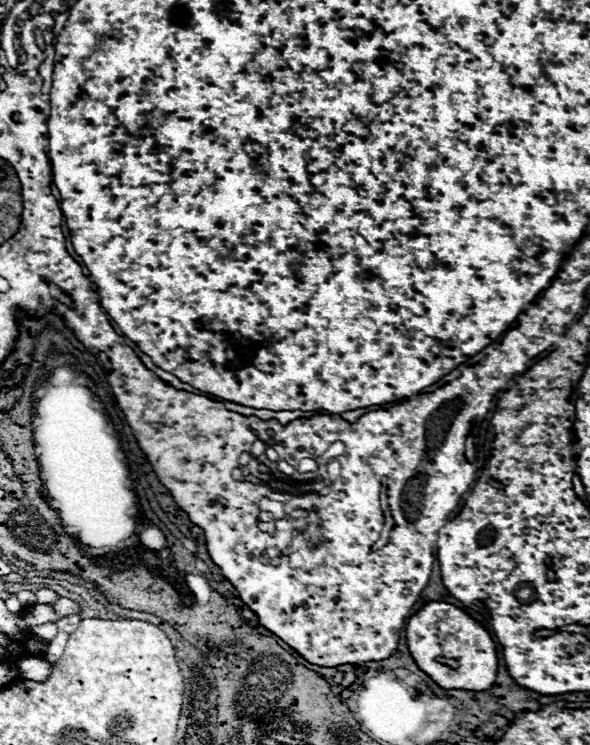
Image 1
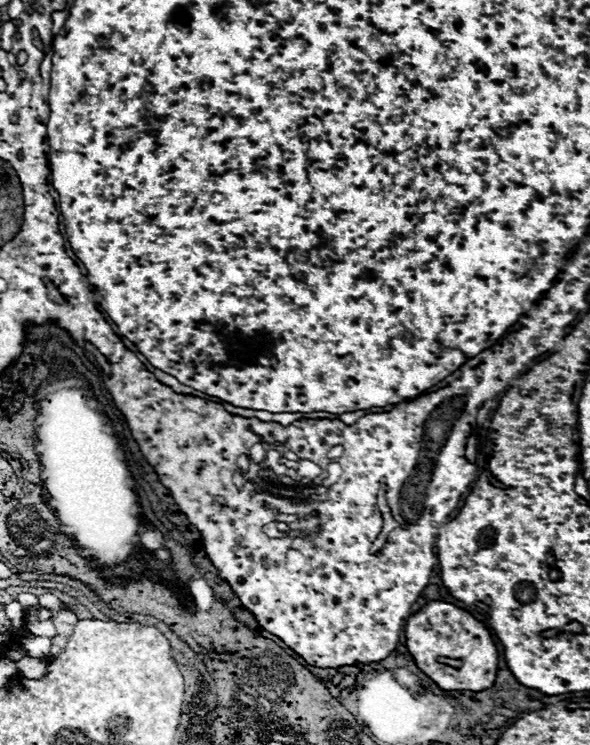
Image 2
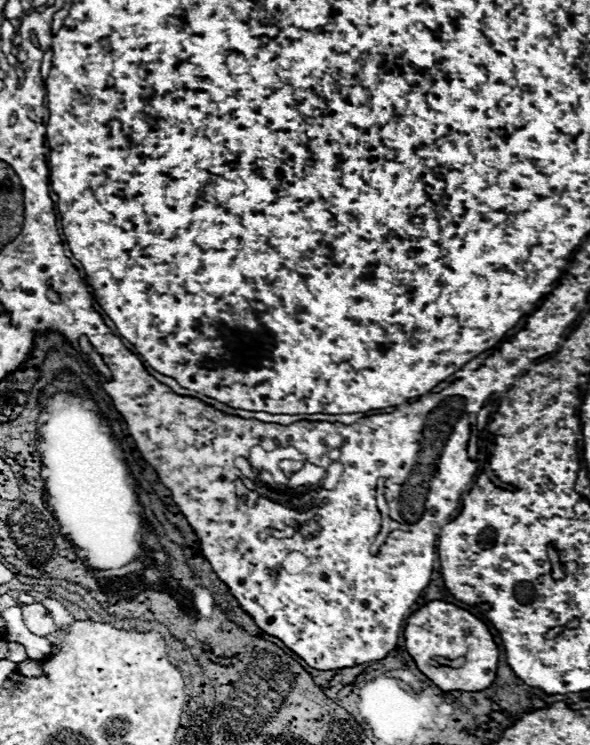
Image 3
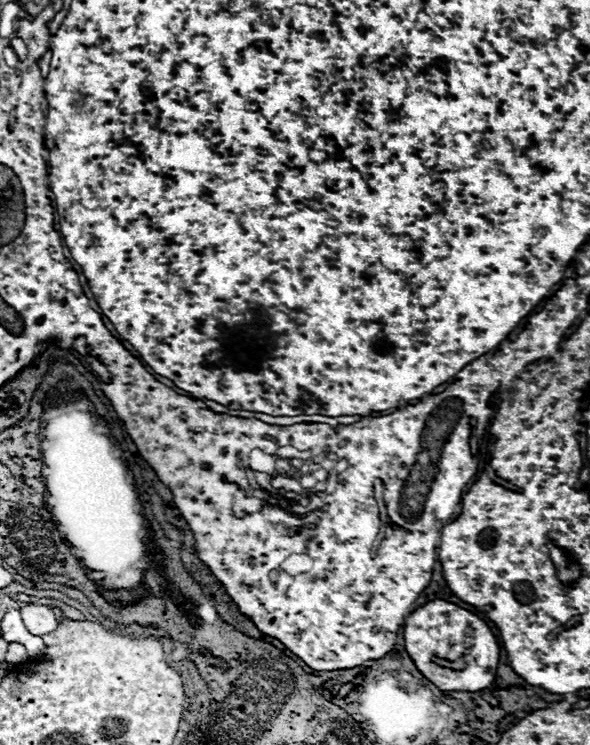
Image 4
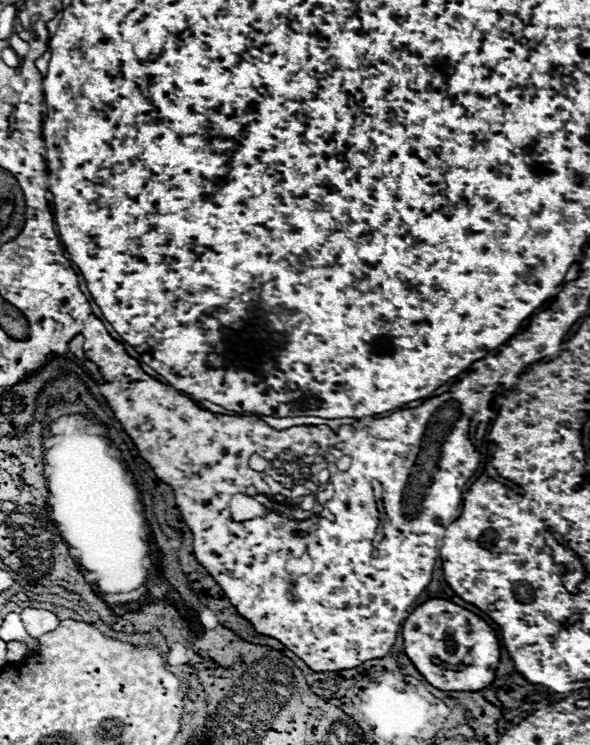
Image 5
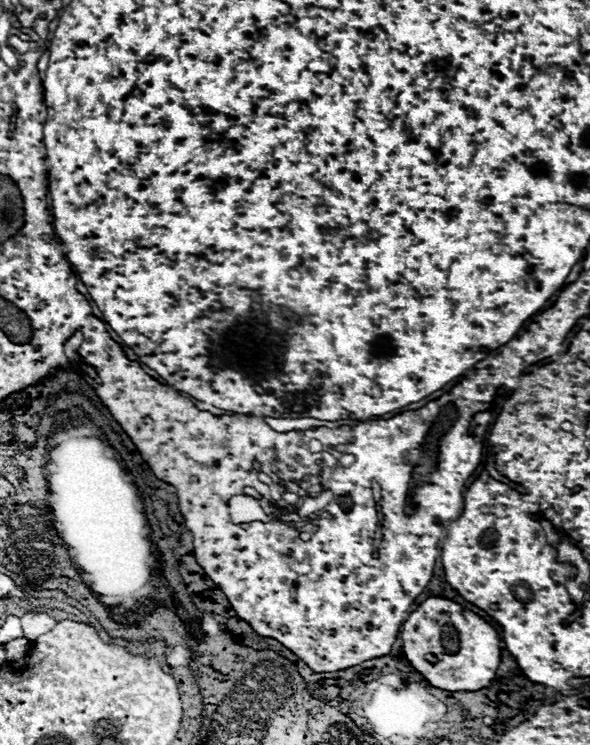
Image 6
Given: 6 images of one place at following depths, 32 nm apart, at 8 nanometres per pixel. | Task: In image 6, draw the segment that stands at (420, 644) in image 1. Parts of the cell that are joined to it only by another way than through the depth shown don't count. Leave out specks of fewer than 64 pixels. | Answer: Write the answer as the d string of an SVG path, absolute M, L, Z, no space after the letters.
M428 598L402 624L404 654L410 664L434 686L450 692L486 688L500 664L500 636L478 614L446 598Z

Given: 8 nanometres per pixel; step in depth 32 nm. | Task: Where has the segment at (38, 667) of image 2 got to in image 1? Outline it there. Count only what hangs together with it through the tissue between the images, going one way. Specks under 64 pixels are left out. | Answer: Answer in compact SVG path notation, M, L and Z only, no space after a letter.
M22 658L18 662L18 670L20 670L22 678L26 678L26 680L44 682L50 674L50 664L40 658Z

